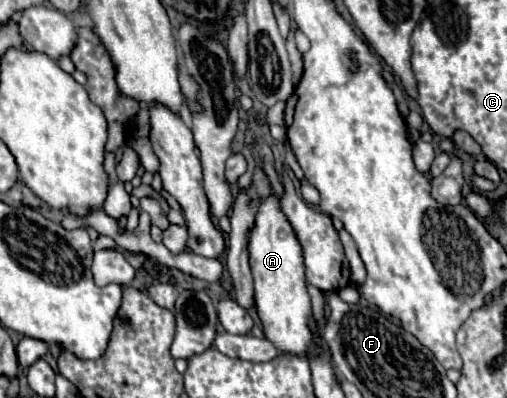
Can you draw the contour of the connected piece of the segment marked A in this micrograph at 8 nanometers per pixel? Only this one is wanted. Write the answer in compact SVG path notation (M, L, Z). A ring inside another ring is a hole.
M268 196L256 214L256 226L250 234L250 268L254 276L254 304L258 318L262 322L266 338L278 348L292 356L304 356L312 342L312 304L306 292L304 278L304 260L300 258L300 242L292 234L292 226L284 214L280 214L278 196Z

